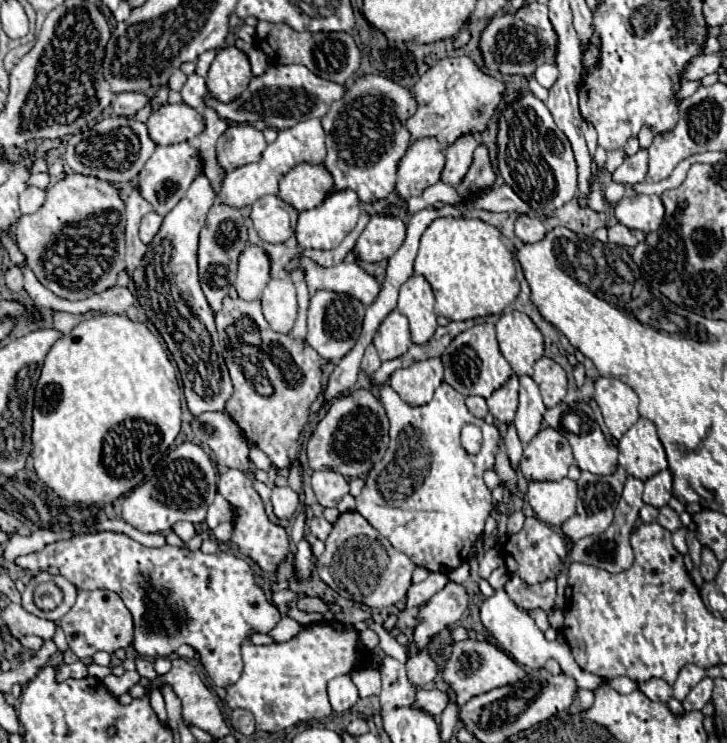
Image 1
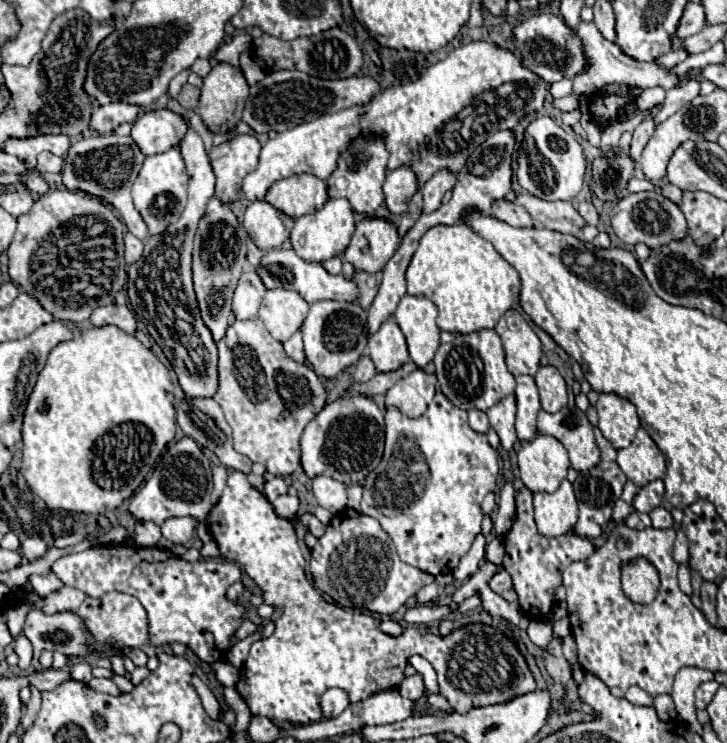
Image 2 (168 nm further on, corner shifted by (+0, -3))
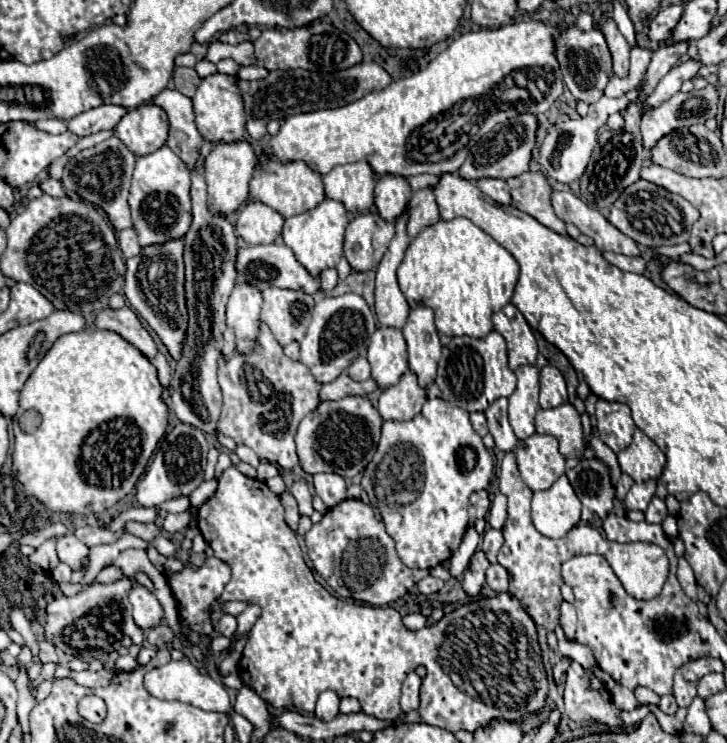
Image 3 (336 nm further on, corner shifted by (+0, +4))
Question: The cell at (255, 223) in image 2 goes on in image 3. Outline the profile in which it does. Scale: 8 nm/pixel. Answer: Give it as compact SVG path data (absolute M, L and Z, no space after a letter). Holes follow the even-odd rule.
M248 201L240 209L236 235L242 237L248 245L274 243L282 231L282 225L284 225L284 217L276 213L272 207L258 201Z

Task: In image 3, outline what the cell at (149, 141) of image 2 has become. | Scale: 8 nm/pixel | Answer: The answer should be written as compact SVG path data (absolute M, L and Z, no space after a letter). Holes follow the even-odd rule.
M140 105L128 111L114 127L118 137L136 157L154 153L168 137L168 117L158 105Z

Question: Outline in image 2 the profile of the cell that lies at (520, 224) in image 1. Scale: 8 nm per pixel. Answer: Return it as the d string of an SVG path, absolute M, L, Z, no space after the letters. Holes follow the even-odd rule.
M496 200L492 204L492 212L494 218L514 226L514 228L534 228L534 220L528 216L528 212L524 212L524 208L508 202L508 200Z

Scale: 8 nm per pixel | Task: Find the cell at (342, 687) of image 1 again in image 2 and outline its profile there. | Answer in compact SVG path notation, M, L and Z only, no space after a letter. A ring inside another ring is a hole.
M328 688L322 696L322 714L324 718L336 718L340 716L350 704L350 698L346 694L346 690L342 688Z

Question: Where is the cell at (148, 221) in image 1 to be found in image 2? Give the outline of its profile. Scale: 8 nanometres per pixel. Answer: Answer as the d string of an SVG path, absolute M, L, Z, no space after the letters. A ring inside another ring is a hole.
M94 134L88 138L82 138L74 142L64 158L64 170L62 170L62 182L70 190L82 190L86 194L98 196L106 202L110 202L122 216L128 230L140 238L146 240L150 236L148 226L144 224L140 212L134 208L130 198L130 184L136 180L142 162L144 162L142 150L136 146L132 136L118 136L118 134Z

